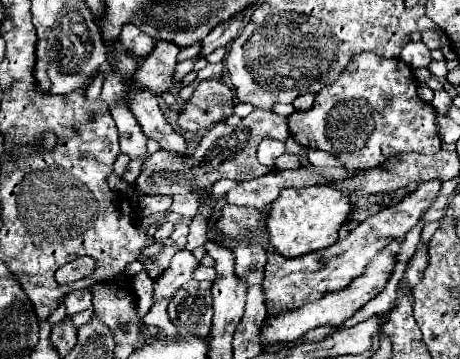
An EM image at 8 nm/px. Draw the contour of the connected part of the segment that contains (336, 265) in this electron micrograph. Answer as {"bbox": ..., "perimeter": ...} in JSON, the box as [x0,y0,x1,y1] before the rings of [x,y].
{"bbox":[265,183,441,311],"perimeter":[[[421,183],[413,193],[409,193],[399,205],[383,209],[381,213],[363,221],[357,229],[349,231],[347,237],[333,243],[325,251],[317,251],[313,255],[301,255],[301,259],[285,259],[277,253],[269,253],[269,267],[265,269],[265,299],[269,299],[269,311],[281,311],[281,307],[301,307],[301,303],[309,303],[309,299],[319,299],[325,291],[335,291],[351,283],[361,271],[365,263],[381,249],[389,245],[389,241],[403,241],[405,233],[415,227],[419,217],[429,209],[439,193],[441,183]]]}

